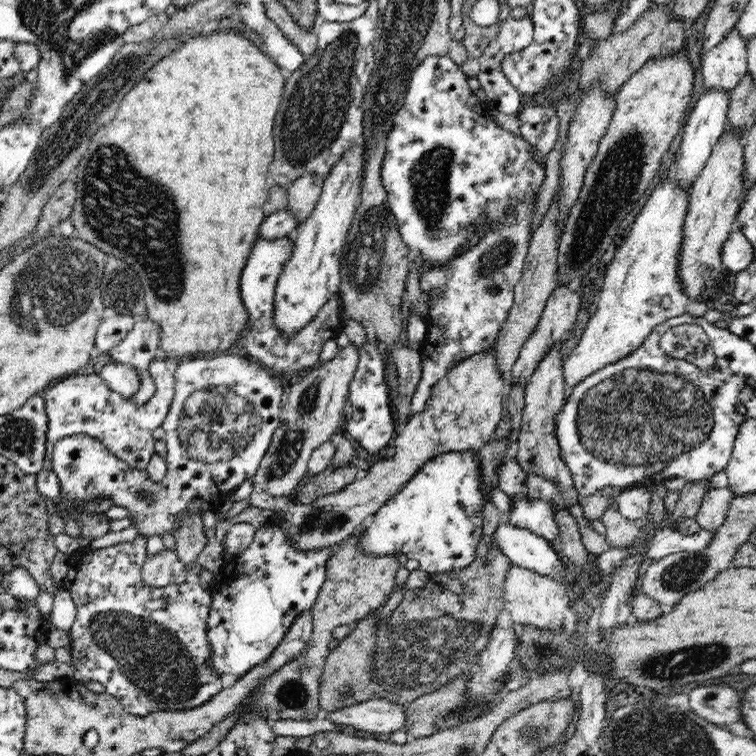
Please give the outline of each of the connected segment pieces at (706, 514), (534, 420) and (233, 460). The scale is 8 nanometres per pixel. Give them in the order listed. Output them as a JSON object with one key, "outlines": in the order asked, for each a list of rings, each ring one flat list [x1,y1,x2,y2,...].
{"outlines":[[[729,487,710,489,703,498,699,511,695,514,695,521,700,528,716,531,722,526,728,512,730,501,735,493]],[[560,344,554,346,552,352,542,360,542,363,538,363,534,376,530,378,530,384,525,388,522,425,512,453,525,474,537,475,552,481,554,485,563,488,565,505,578,507,580,496,574,489,570,469,566,467,566,463,562,461,560,456,558,439,554,437,554,418,565,404,564,398,568,392,563,376,564,362,560,355,560,349]],[[215,354,209,358,182,359,178,362,175,384,174,402,162,424,167,446,166,480,158,484,149,478,147,471,130,468,127,462,112,454,99,438,74,434,58,440,51,455,51,468,60,479,64,498,71,504,92,500,122,506,132,514,139,536,148,538,152,534,174,532,178,528,178,516,184,512,219,512,223,504,229,502,230,494,242,482,252,480,270,446,274,431,280,427,280,400,284,392,280,380,272,372,267,372,260,363,252,362,246,357]]]}

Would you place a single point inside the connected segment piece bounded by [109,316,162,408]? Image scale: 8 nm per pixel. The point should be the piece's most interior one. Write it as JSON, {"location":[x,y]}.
{"location":[142,345]}

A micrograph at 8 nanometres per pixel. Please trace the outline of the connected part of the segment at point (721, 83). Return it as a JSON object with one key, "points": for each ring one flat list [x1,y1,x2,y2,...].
{"points":[[734,29,725,41,709,50,702,62,703,89,726,91,728,96,748,74,747,44]]}

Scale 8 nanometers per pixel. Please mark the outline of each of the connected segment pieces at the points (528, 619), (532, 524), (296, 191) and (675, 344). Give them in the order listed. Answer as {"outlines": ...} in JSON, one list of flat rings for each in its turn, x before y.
{"outlines":[[[512,565,505,576,505,610,510,612,514,623,546,630,562,627,564,612,570,604,567,588,564,585,562,581,549,574,544,576,532,572,529,568]],[[512,497,513,507,505,519,512,524,527,528,530,532,541,536,554,546,561,539,561,529,558,526,555,510,548,503,526,499,526,497]],[[304,175,294,179,287,189,287,208,296,219,296,226,302,224,314,210,321,195,323,180,318,175]],[[685,323,669,328,663,334,660,343,660,349,663,349,668,357,688,360,702,369,715,366,711,341,701,326]]]}

